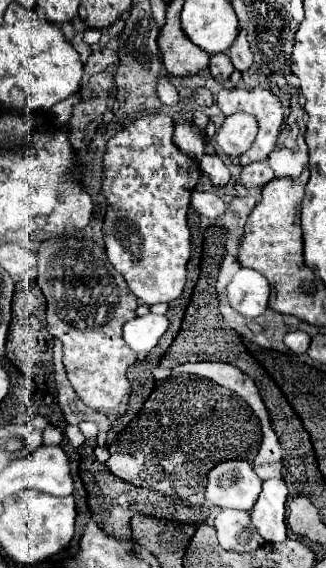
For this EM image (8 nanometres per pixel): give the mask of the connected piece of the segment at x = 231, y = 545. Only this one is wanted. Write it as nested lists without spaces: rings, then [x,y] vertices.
[[[221,510],[215,516],[215,530],[219,544],[225,550],[251,552],[263,544],[263,538],[253,528],[249,514],[243,510]]]

